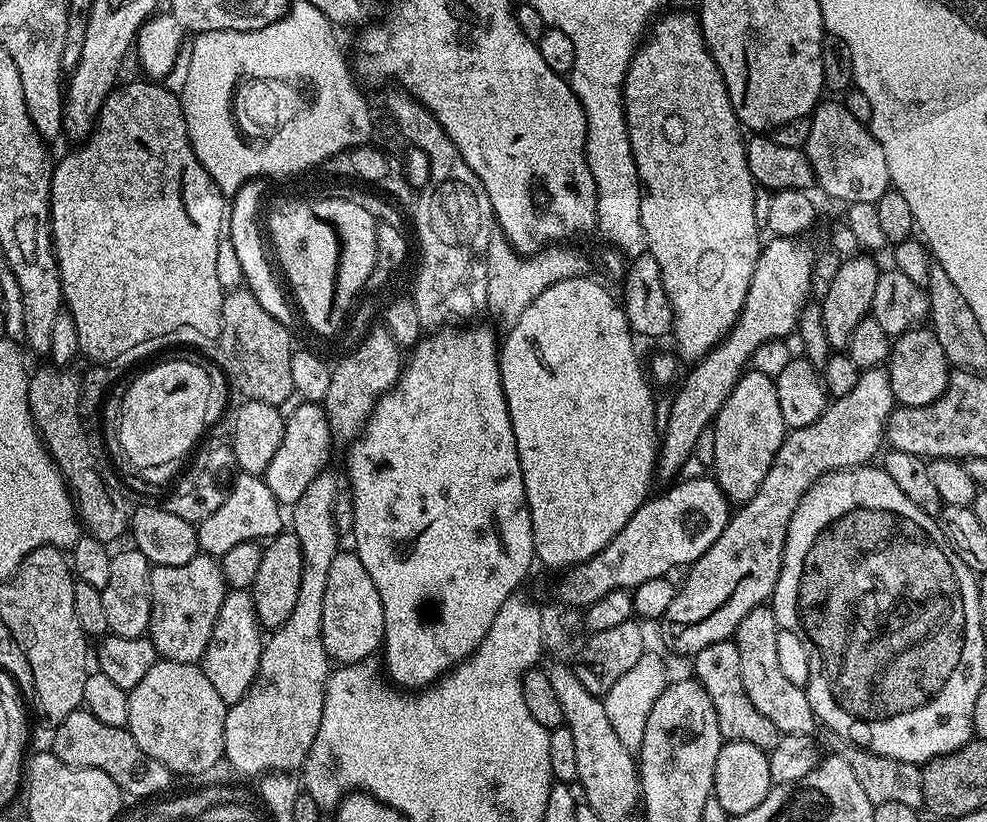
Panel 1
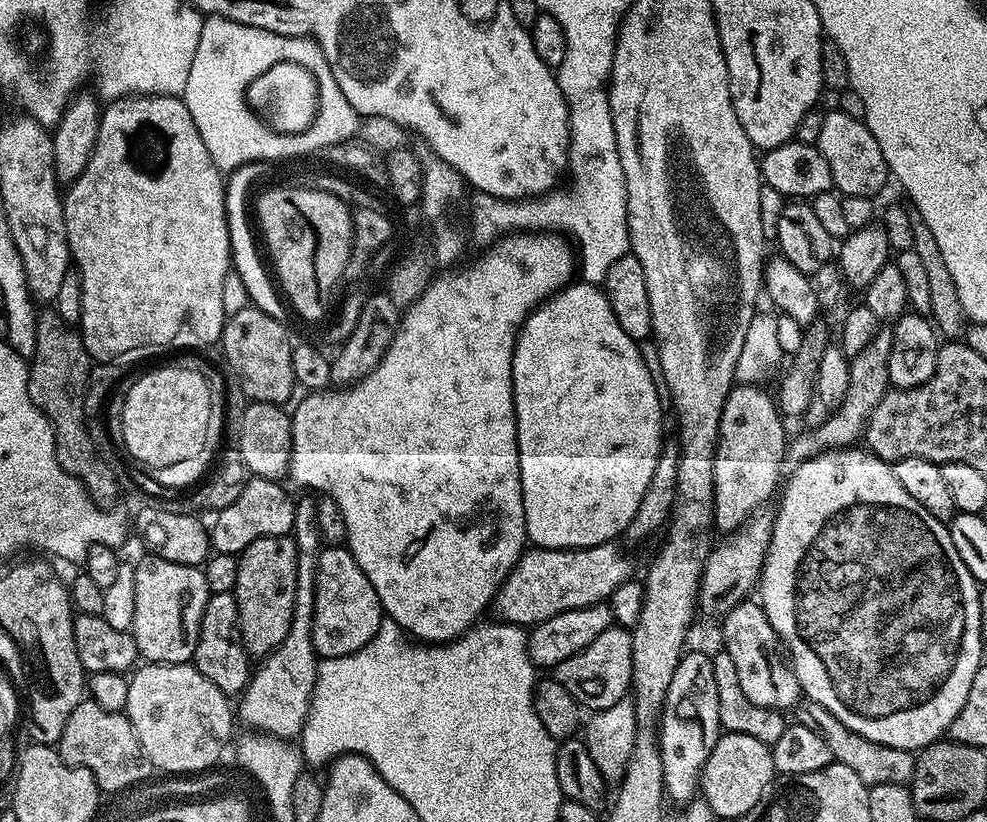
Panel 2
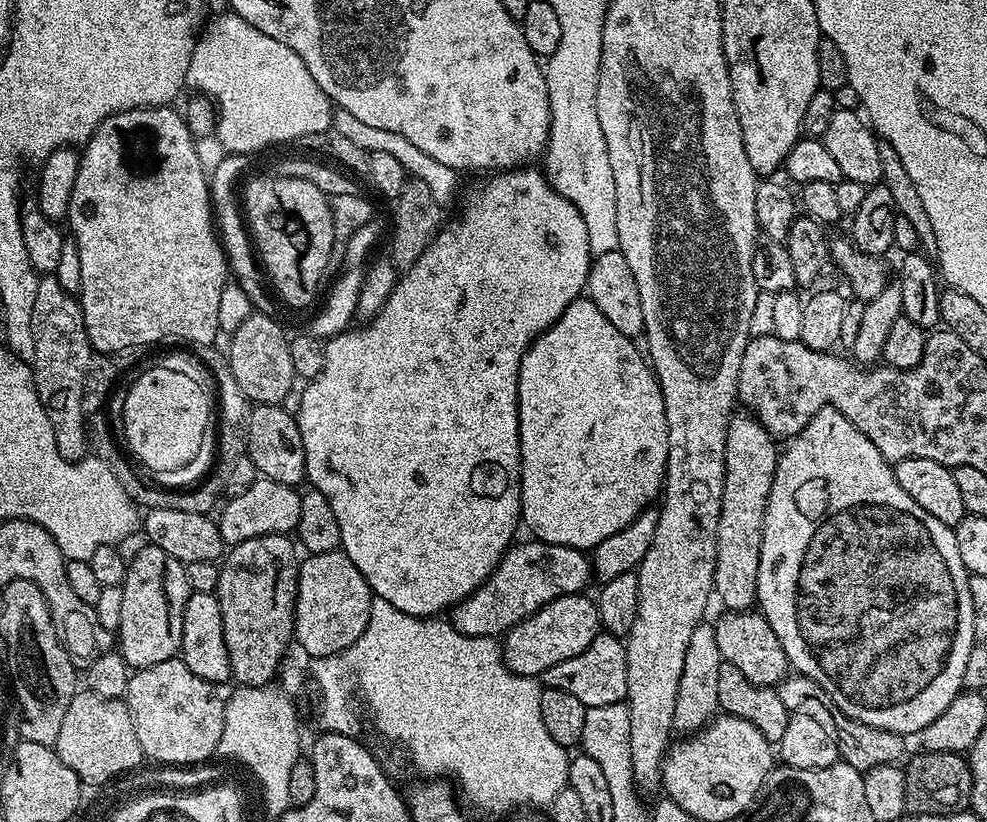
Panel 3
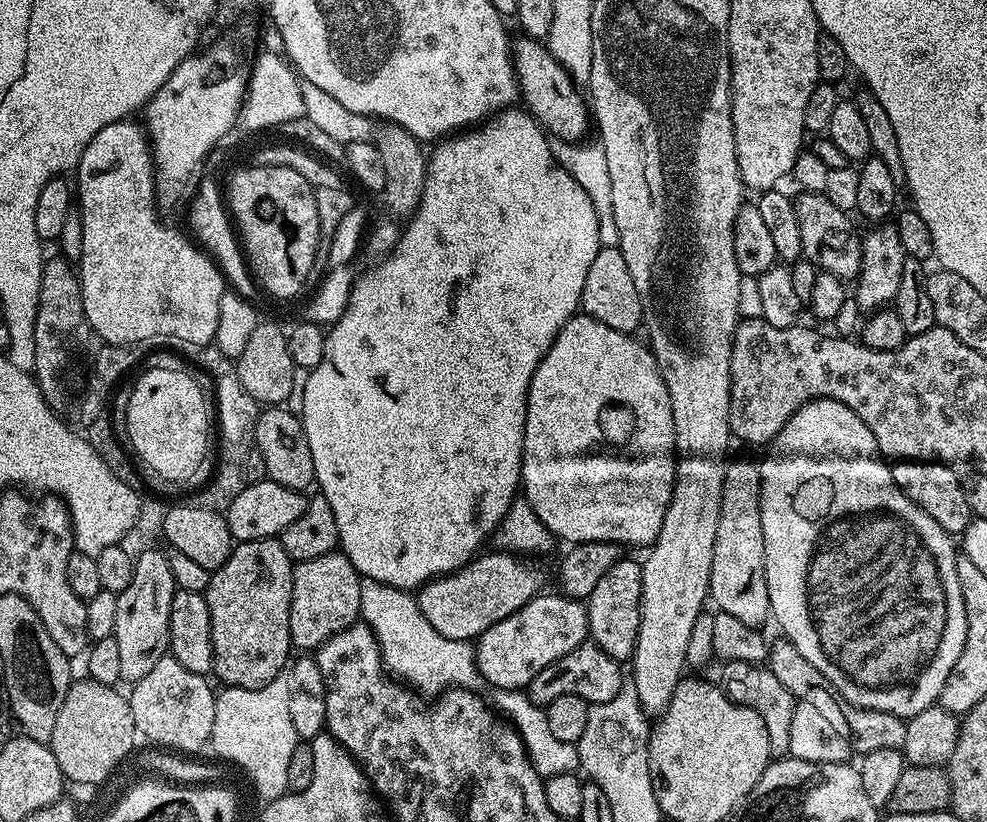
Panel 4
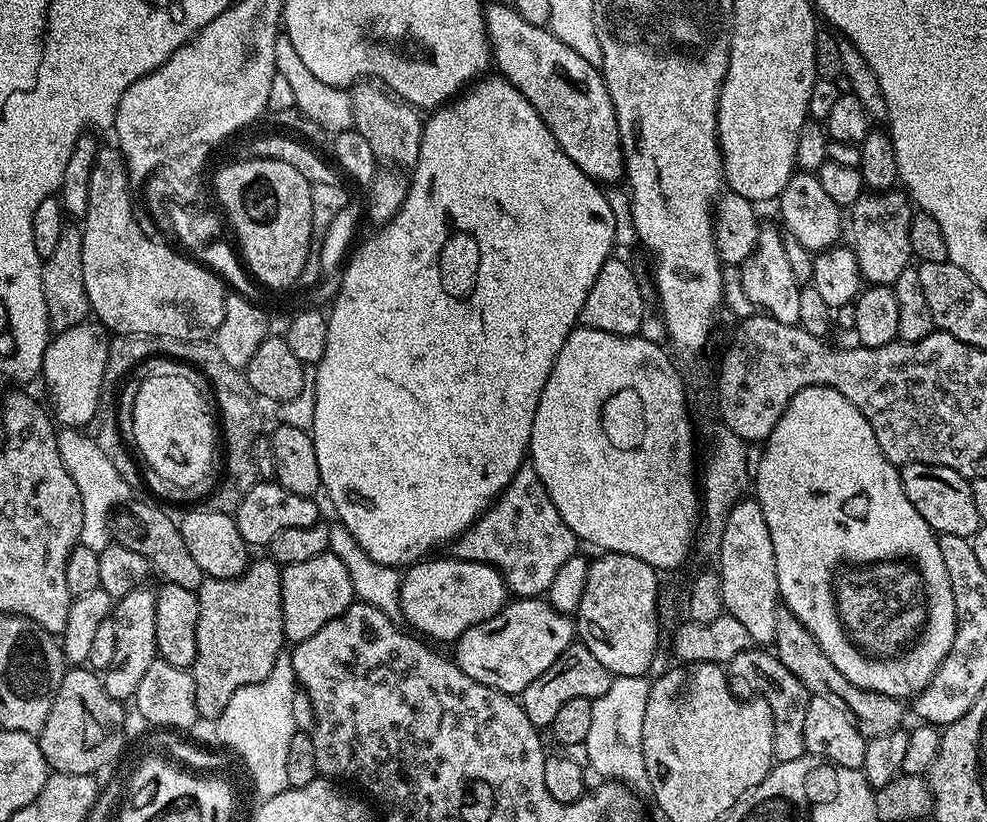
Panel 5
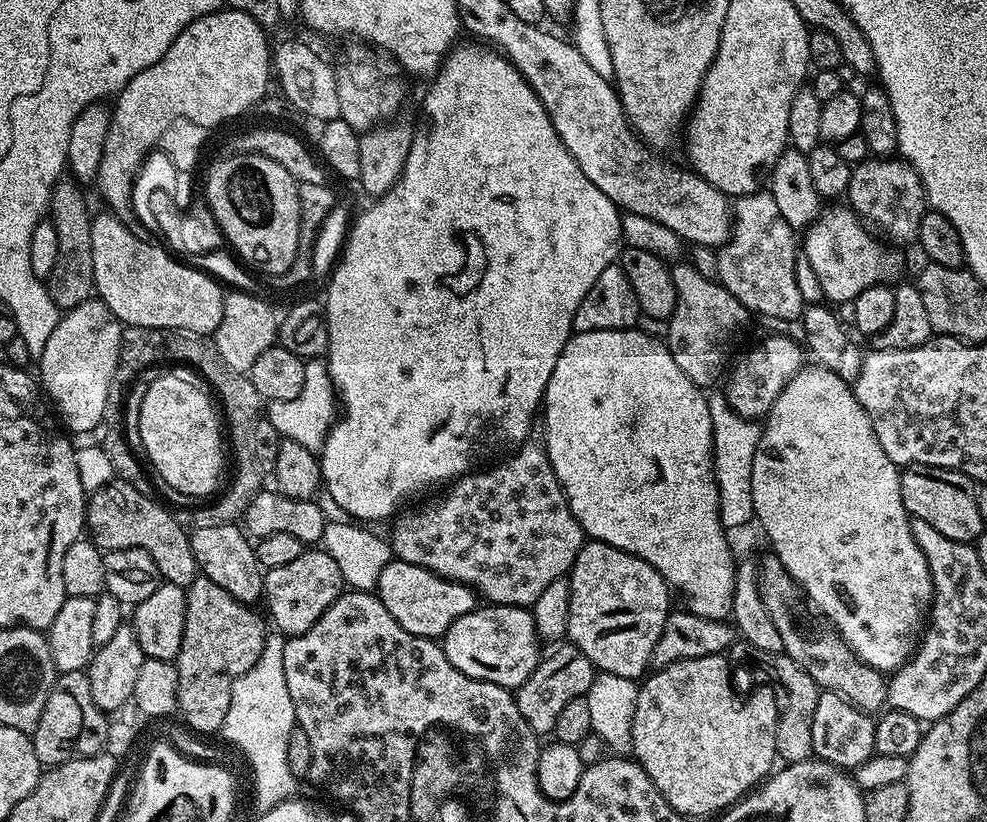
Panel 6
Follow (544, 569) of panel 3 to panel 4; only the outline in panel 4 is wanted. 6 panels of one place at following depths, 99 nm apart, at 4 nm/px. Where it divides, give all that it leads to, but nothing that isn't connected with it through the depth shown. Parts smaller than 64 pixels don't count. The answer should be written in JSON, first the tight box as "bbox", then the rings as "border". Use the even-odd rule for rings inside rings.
{"bbox":[418,551,545,641],"border":[[[485,551],[479,558],[471,560],[465,568],[459,568],[449,576],[441,576],[419,589],[418,603],[422,614],[426,622],[430,622],[434,630],[438,630],[438,634],[455,640],[475,641],[483,632],[490,630],[494,622],[502,622],[502,618],[510,618],[510,614],[522,610],[522,606],[526,606],[535,596],[545,591],[544,572],[536,565],[539,563],[510,552],[491,551]]]}

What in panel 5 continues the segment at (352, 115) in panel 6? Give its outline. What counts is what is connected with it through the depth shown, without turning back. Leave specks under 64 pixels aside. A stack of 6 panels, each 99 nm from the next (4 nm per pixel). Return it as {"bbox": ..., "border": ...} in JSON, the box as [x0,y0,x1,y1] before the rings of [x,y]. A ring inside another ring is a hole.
{"bbox":[349,80,424,168],"border":[[[366,80],[354,84],[349,96],[353,112],[353,131],[365,138],[376,158],[400,168],[410,168],[416,164],[424,121],[419,111],[392,96],[381,85]]]}

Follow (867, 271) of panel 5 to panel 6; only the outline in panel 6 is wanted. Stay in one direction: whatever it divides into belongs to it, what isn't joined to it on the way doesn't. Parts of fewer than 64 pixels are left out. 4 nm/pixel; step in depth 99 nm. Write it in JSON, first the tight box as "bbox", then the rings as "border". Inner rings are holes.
{"bbox":[846,158,929,245],"border":[[[869,158],[855,165],[850,174],[846,200],[861,220],[893,245],[913,243],[920,219],[929,211],[922,178],[918,178],[918,174],[903,158]]]}

